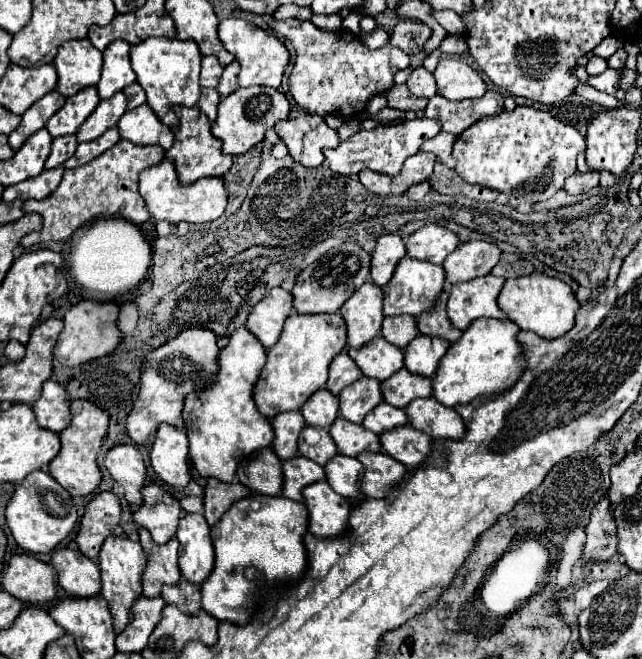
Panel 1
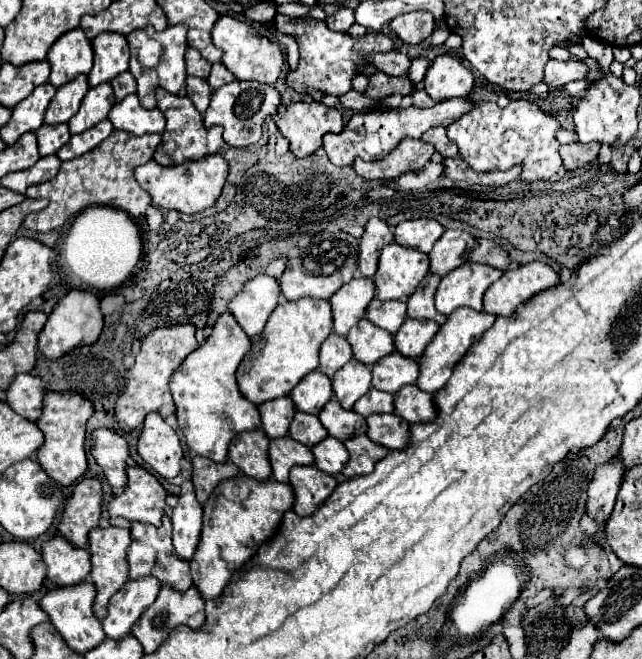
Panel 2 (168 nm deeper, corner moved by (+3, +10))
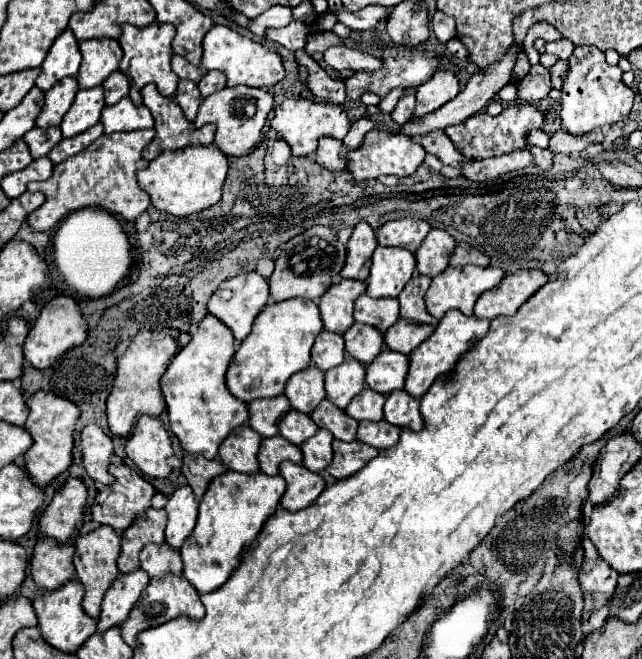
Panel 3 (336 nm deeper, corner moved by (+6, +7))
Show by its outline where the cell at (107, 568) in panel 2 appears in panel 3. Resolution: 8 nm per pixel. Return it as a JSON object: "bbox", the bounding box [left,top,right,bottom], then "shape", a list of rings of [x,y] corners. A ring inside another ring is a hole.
{"bbox":[73,525,121,619],"shape":[[[101,525],[99,529],[87,533],[87,535],[79,535],[77,543],[75,543],[75,557],[73,557],[73,565],[77,571],[77,577],[81,579],[81,583],[85,585],[85,597],[83,597],[83,609],[89,617],[99,619],[101,613],[101,603],[105,597],[105,591],[113,585],[111,581],[119,575],[117,569],[117,557],[121,551],[121,535],[117,531],[113,531],[107,525]]]}

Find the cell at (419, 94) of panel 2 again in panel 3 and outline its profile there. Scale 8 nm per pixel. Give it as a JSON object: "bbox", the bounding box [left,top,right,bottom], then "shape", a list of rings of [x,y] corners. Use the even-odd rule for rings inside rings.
{"bbox":[391,95,415,125],"shape":[[[405,95],[405,97],[399,99],[399,103],[393,109],[391,117],[393,117],[395,123],[403,125],[403,123],[407,123],[413,117],[413,111],[415,111],[415,95]]]}

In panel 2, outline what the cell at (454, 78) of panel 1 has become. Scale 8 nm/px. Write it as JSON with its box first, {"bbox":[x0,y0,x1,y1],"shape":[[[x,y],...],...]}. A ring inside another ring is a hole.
{"bbox":[424,54,474,102],"shape":[[[442,54],[438,56],[424,76],[424,90],[436,102],[468,96],[474,86],[474,76],[456,58]]]}

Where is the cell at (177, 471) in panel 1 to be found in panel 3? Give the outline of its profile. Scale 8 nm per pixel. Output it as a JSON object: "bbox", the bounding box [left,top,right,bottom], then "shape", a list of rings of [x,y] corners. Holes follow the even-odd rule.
{"bbox":[127,415,173,477],"shape":[[[141,415],[135,423],[129,441],[127,441],[127,457],[149,477],[169,477],[173,467],[169,465],[169,457],[173,457],[171,437],[161,419],[151,415]]]}

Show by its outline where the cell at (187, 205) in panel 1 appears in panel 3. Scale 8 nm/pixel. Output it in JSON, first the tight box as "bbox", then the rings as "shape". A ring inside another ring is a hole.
{"bbox":[137,147,227,217],"shape":[[[185,147],[181,151],[165,151],[149,163],[147,169],[137,171],[139,187],[151,197],[151,205],[175,217],[199,213],[221,199],[221,187],[227,177],[227,157],[215,147]]]}

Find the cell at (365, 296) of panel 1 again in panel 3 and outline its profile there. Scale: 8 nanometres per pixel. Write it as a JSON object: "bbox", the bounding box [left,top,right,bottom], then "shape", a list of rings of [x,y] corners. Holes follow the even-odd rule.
{"bbox":[319,279,367,335],"shape":[[[341,279],[341,283],[329,287],[329,291],[319,301],[321,319],[327,331],[343,335],[355,323],[353,303],[365,293],[365,289],[367,287],[363,281],[353,279]]]}

